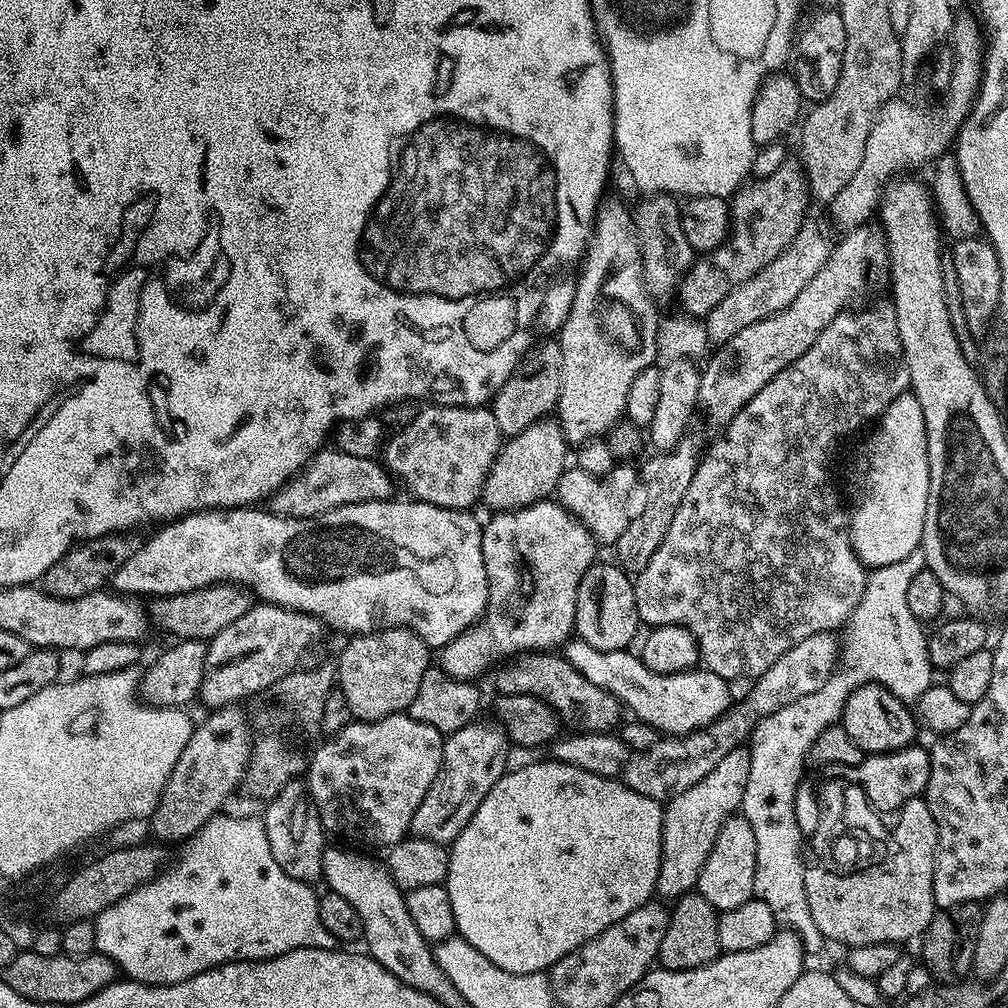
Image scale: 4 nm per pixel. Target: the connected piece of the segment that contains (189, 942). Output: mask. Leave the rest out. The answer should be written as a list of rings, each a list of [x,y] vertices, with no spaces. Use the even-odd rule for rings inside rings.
[[[224,815],[211,816],[196,831],[195,836],[187,841],[188,853],[176,865],[173,863],[156,879],[151,880],[148,884],[138,886],[133,892],[126,894],[126,898],[114,902],[114,906],[102,910],[94,917],[96,952],[115,962],[117,969],[127,979],[137,980],[139,984],[177,984],[186,978],[194,978],[194,974],[202,974],[206,970],[217,968],[220,964],[233,964],[236,960],[269,960],[299,948],[335,949],[337,947],[338,942],[334,938],[334,934],[330,934],[330,930],[326,930],[326,926],[322,926],[322,918],[318,914],[318,906],[320,905],[318,892],[312,889],[315,887],[311,883],[290,878],[290,874],[286,874],[282,870],[282,866],[278,866],[278,862],[274,862],[274,854],[270,854],[270,842],[266,838],[263,823],[259,819],[251,820],[248,816]]]

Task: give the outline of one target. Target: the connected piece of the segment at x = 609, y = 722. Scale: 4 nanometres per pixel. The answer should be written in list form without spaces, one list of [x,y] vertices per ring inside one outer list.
[[[548,650],[526,652],[505,659],[500,666],[501,668],[492,676],[492,684],[497,688],[495,691],[499,695],[538,698],[553,708],[561,721],[567,727],[569,724],[572,727],[569,729],[577,733],[611,733],[621,723],[620,700],[614,698],[614,694],[602,690],[602,686],[594,686],[590,678],[584,678],[582,674],[578,674],[578,670],[574,670],[574,666],[570,666],[570,662],[564,659],[563,655],[553,654]]]

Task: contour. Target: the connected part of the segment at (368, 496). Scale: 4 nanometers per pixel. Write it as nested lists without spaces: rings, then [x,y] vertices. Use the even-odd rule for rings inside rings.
[[[321,450],[277,492],[272,493],[270,508],[278,516],[310,518],[347,504],[387,500],[393,495],[392,484],[394,480],[388,469],[375,459],[354,458],[354,454]]]

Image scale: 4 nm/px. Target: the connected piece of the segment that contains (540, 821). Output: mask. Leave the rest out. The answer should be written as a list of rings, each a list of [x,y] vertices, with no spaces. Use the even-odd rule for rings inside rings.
[[[545,758],[537,764],[515,768],[505,772],[504,777],[492,787],[490,794],[482,798],[470,822],[460,831],[458,838],[452,841],[448,854],[446,887],[450,894],[450,906],[454,910],[456,932],[463,936],[466,942],[470,942],[474,950],[482,950],[482,954],[486,954],[486,958],[490,958],[494,966],[502,966],[502,970],[510,970],[510,974],[530,974],[551,969],[552,965],[558,963],[566,954],[581,948],[586,942],[602,934],[602,930],[614,926],[622,918],[626,918],[626,914],[638,910],[653,899],[656,879],[660,873],[664,809],[661,801],[646,798],[630,790],[625,784],[619,784],[617,780],[599,776],[561,760]]]

